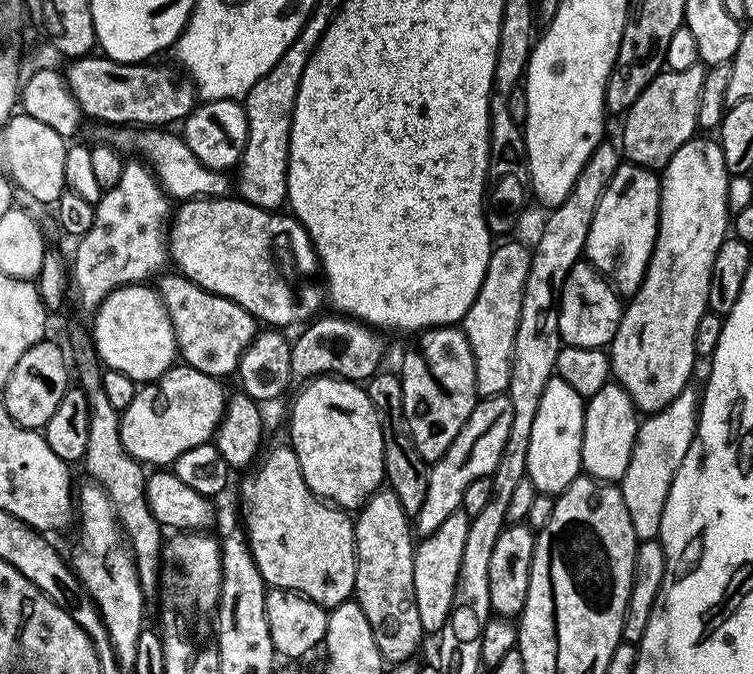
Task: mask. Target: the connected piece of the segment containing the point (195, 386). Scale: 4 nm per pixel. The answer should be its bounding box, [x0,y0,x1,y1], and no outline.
[120,362,226,466]

